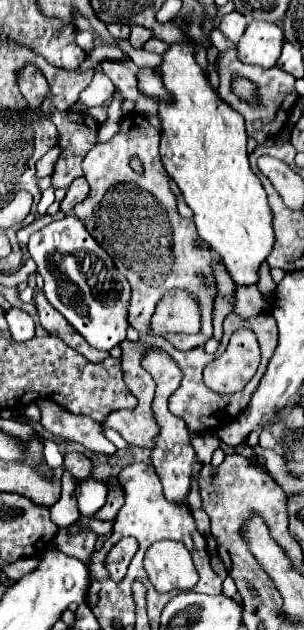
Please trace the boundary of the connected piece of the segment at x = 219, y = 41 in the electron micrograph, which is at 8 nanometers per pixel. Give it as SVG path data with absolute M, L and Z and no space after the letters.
M217 28L211 30L211 36L209 36L209 38L211 38L211 44L213 44L219 52L225 50L225 48L233 48L233 44L231 44L231 42L229 42L229 40L227 40L227 38L217 30Z

